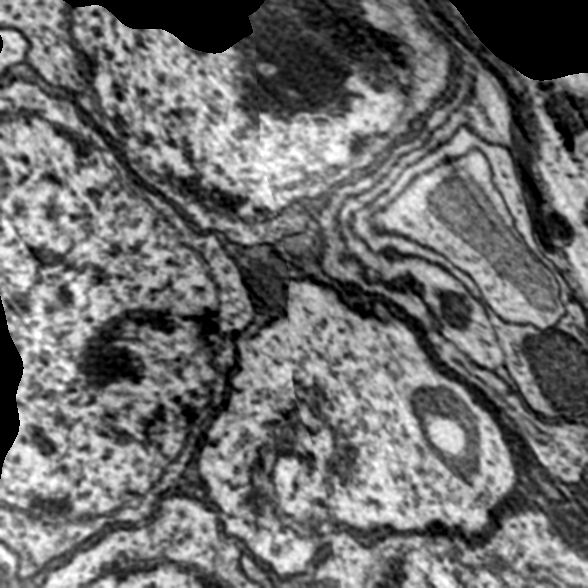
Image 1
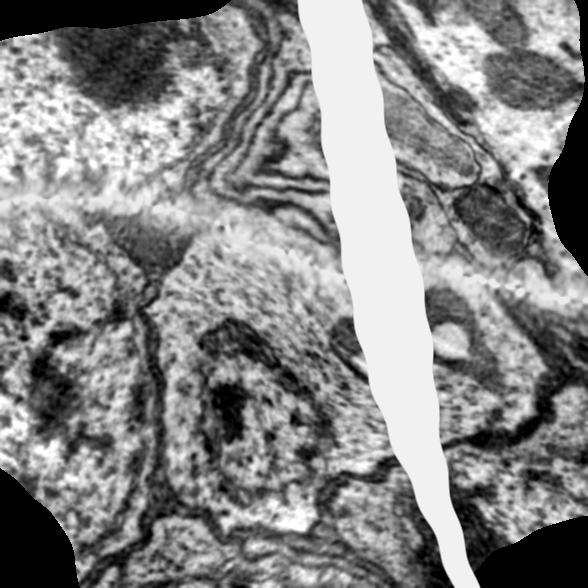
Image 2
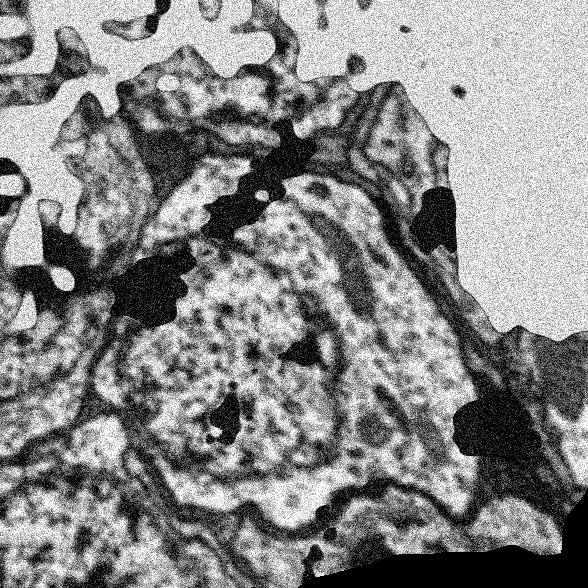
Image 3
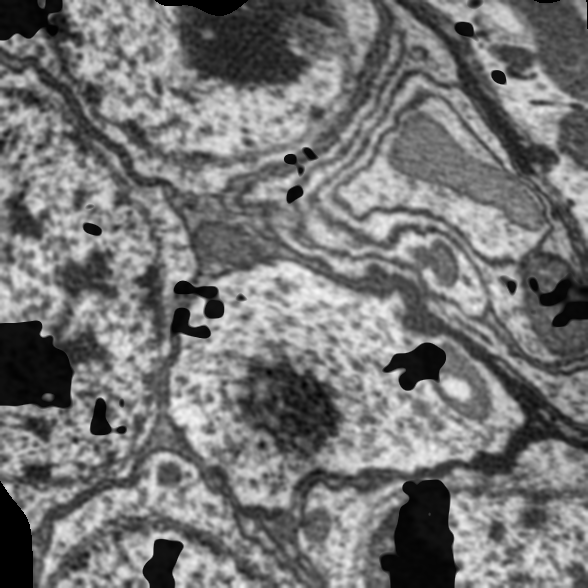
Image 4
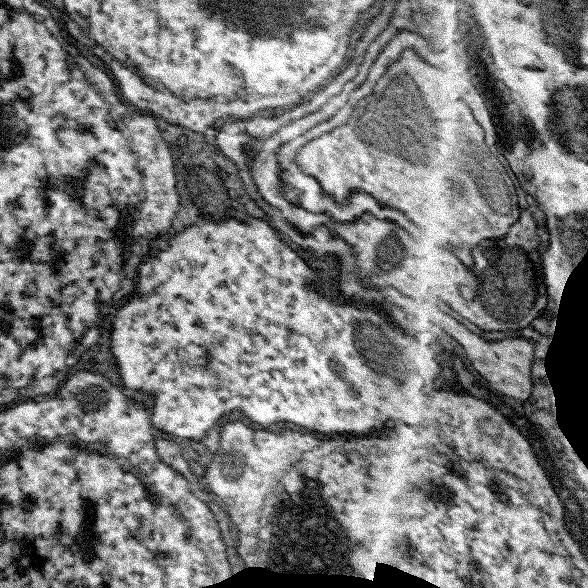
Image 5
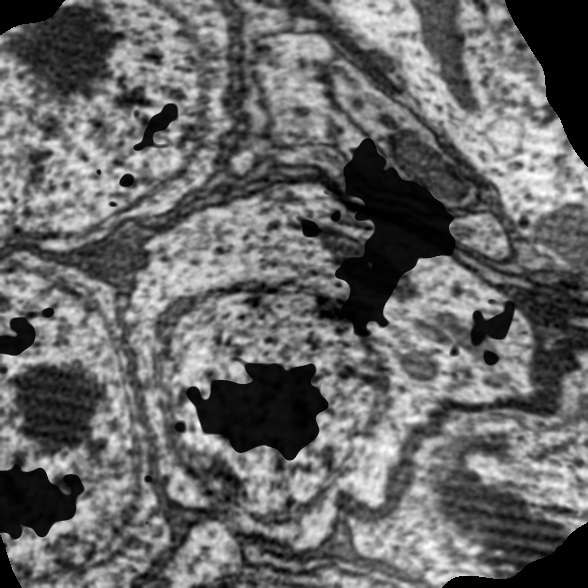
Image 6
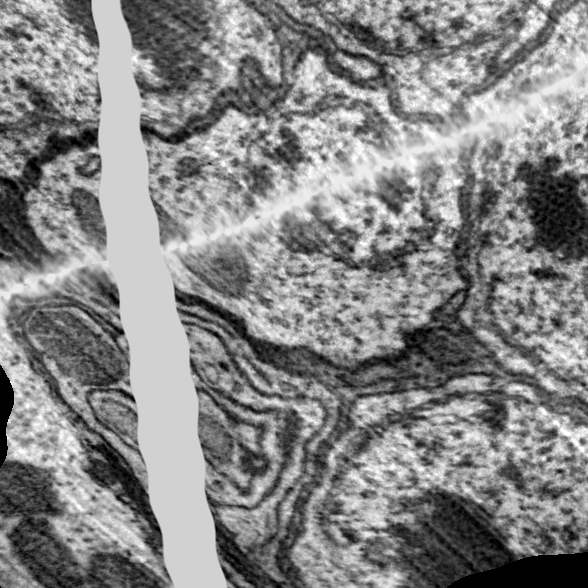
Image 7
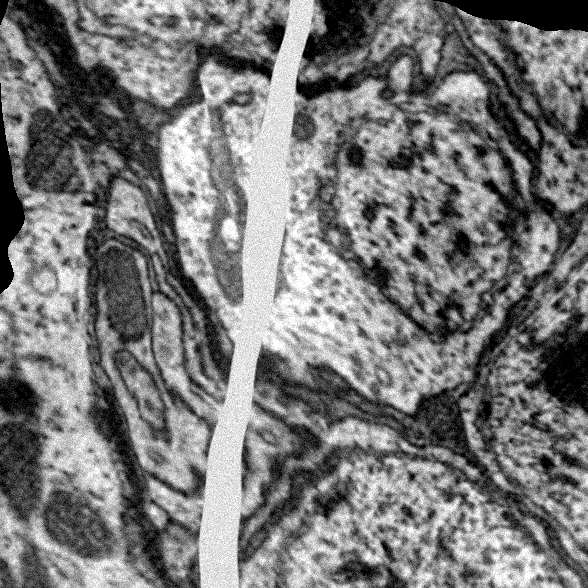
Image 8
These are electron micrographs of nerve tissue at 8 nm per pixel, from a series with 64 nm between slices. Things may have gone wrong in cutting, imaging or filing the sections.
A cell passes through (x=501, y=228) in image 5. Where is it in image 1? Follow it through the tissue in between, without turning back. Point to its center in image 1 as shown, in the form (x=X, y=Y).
(x=451, y=208)

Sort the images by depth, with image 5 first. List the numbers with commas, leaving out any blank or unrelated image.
5, 4, 1, 2, 7, 8, 6, 3

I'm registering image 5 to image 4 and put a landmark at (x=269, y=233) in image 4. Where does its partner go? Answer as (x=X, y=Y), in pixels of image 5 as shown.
(x=242, y=178)

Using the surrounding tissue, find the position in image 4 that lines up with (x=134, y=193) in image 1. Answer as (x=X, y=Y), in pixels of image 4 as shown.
(x=80, y=141)

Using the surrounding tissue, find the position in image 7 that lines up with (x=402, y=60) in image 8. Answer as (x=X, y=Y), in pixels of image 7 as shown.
(x=249, y=64)

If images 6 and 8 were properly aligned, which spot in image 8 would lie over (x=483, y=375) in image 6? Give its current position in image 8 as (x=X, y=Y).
(x=235, y=89)

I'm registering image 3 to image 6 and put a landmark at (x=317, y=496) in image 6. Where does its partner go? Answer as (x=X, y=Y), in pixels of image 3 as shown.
(x=229, y=469)

